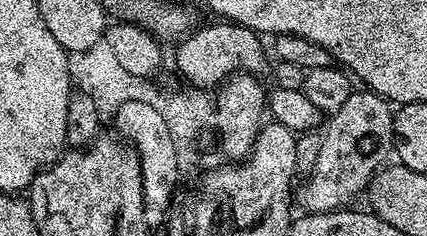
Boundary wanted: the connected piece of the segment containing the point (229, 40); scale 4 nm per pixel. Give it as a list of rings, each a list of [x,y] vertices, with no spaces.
[[[215,20],[212,23],[212,26],[203,26],[200,30],[192,29],[175,50],[176,68],[183,73],[184,80],[188,82],[186,85],[196,91],[218,87],[236,72],[260,73],[260,39],[255,31],[226,20]]]

